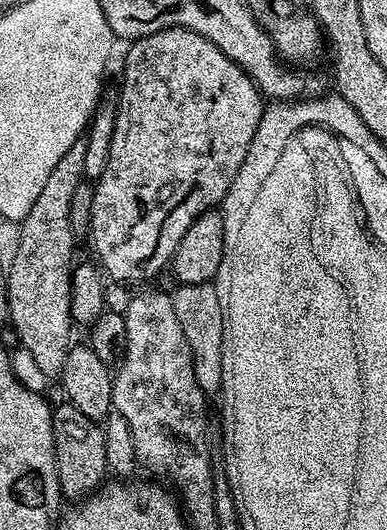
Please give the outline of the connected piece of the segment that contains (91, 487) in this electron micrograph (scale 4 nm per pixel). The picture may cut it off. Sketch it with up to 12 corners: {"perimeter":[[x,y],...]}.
{"perimeter":[[69,403],[52,412],[63,498],[108,477],[104,428]]}

